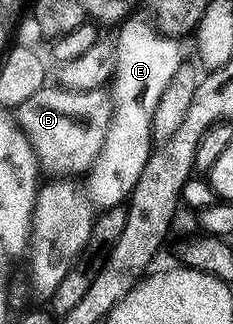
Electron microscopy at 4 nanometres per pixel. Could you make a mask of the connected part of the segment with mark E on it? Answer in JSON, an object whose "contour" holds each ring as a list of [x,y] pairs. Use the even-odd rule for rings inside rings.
{"contour":[[[136,18],[125,19],[119,24],[117,31],[120,32],[114,35],[111,115],[101,151],[82,183],[88,202],[96,209],[123,204],[131,196],[134,185],[138,185],[138,177],[142,177],[142,169],[146,169],[146,161],[154,146],[152,118],[158,97],[162,95],[162,89],[166,89],[170,77],[182,66],[180,47],[176,44],[179,42],[173,36],[165,35],[147,18]]]}

